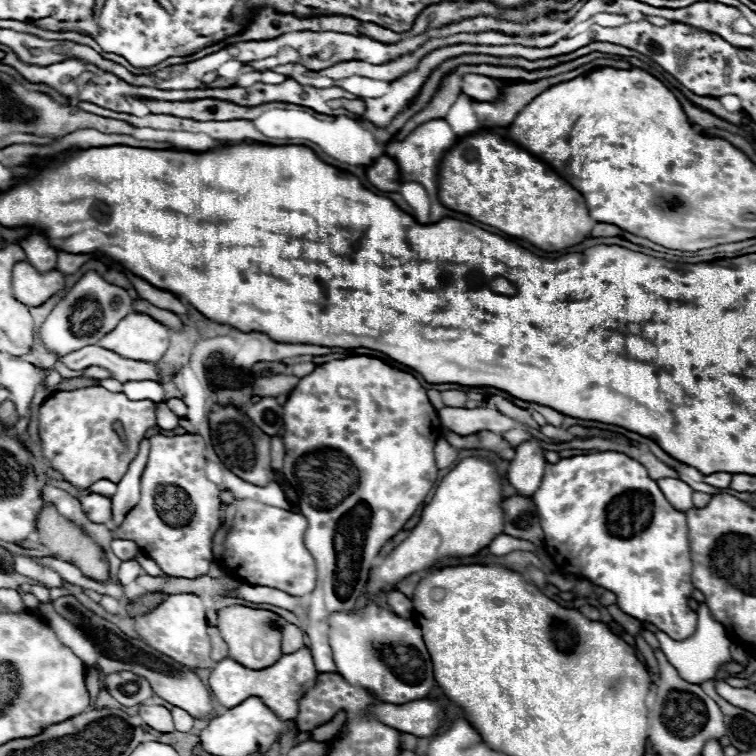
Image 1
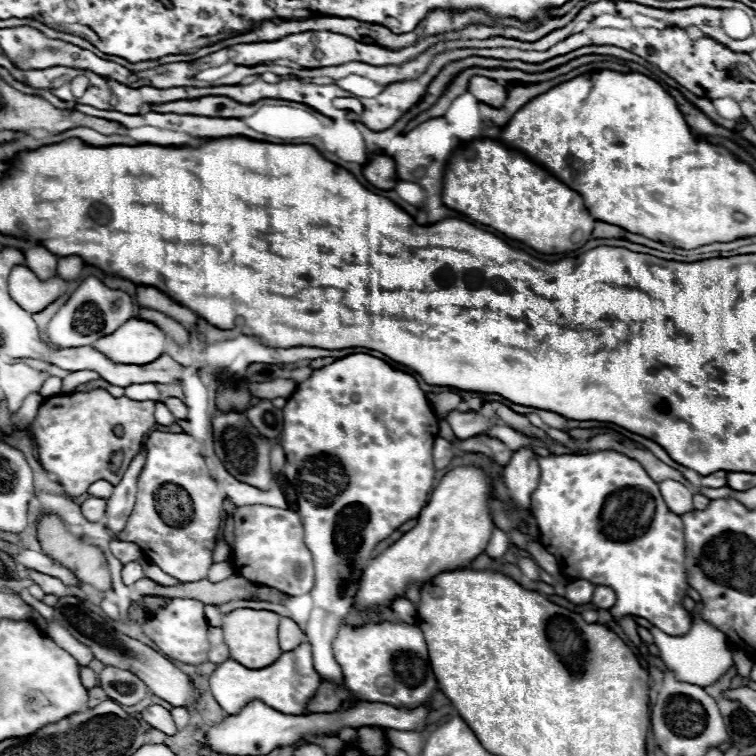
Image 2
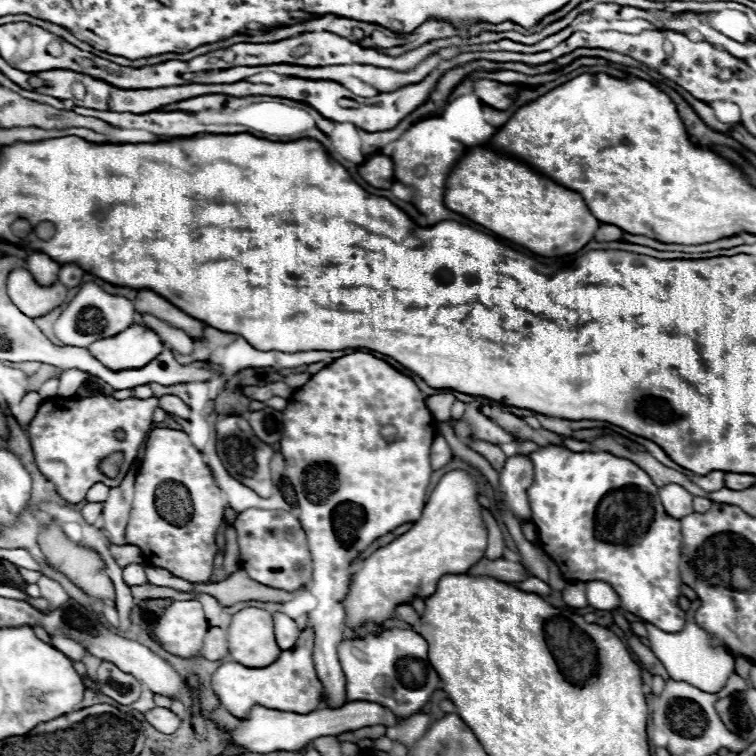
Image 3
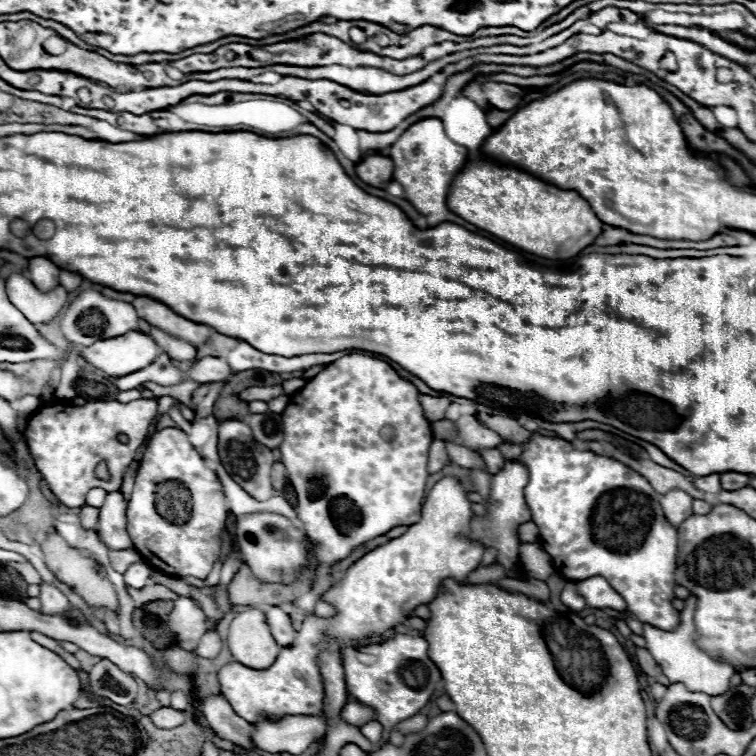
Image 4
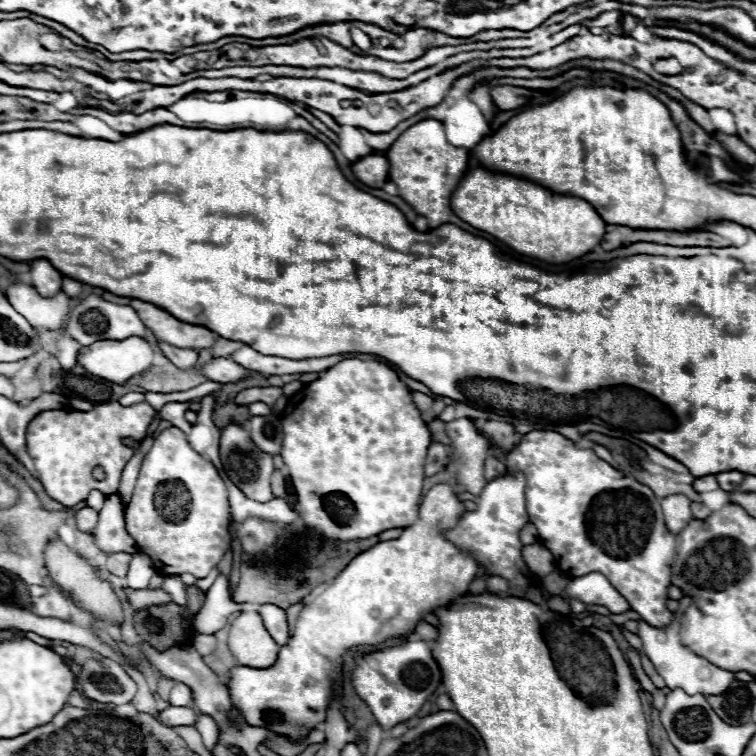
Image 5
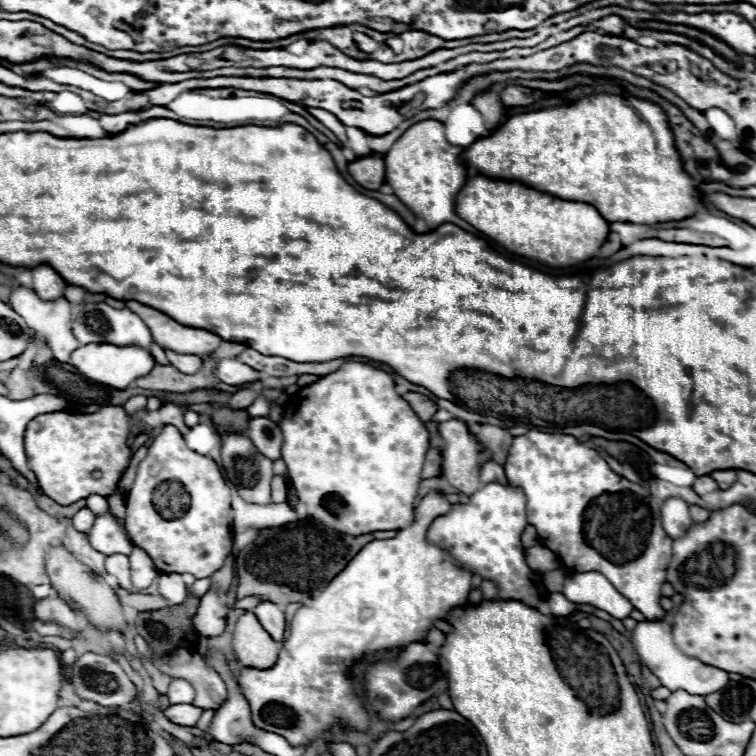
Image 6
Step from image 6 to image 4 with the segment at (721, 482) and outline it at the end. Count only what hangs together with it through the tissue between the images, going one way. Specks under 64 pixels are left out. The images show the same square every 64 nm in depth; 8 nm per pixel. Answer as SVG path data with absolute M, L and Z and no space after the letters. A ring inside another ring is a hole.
M724 472L720 474L720 482L722 482L722 490L740 490L748 484L750 476L748 474L738 474L738 472Z

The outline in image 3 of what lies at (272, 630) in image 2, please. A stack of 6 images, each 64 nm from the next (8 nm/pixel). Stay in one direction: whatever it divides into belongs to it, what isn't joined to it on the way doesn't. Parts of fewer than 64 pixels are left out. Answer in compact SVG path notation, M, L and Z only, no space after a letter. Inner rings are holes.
M260 608L236 612L228 626L228 650L236 662L248 668L270 666L282 652L274 640L270 612Z

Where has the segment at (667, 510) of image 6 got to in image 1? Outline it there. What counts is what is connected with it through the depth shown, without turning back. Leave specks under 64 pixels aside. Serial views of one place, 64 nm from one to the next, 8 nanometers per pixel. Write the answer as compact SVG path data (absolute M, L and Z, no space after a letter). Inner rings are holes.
M662 478L662 480L658 480L658 486L664 492L664 496L668 498L668 502L672 506L676 506L676 510L686 512L686 510L692 508L694 490L686 482L676 480L676 478Z

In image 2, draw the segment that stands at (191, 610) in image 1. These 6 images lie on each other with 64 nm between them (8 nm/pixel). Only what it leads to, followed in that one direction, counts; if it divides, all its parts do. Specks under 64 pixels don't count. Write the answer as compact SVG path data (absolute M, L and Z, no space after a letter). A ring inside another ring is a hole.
M174 598L168 606L164 606L156 618L146 620L142 630L154 644L170 658L186 662L186 664L202 664L208 662L208 622L204 618L204 604L192 598Z

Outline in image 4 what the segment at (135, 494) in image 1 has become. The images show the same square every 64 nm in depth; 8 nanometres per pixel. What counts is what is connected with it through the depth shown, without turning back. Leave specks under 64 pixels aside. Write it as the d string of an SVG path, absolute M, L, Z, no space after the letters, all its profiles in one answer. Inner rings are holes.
M108 492L104 506L100 508L100 520L96 532L110 550L132 550L132 540L126 532L126 508L122 492Z

